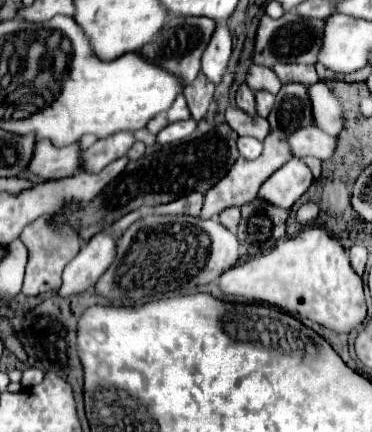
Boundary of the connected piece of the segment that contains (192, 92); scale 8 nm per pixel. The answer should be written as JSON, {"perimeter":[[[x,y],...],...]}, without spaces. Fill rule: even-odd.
{"perimeter":[[[200,72],[200,76],[196,76],[196,80],[182,90],[182,94],[188,100],[188,108],[192,112],[192,118],[202,120],[212,96],[214,96],[214,84]]]}

